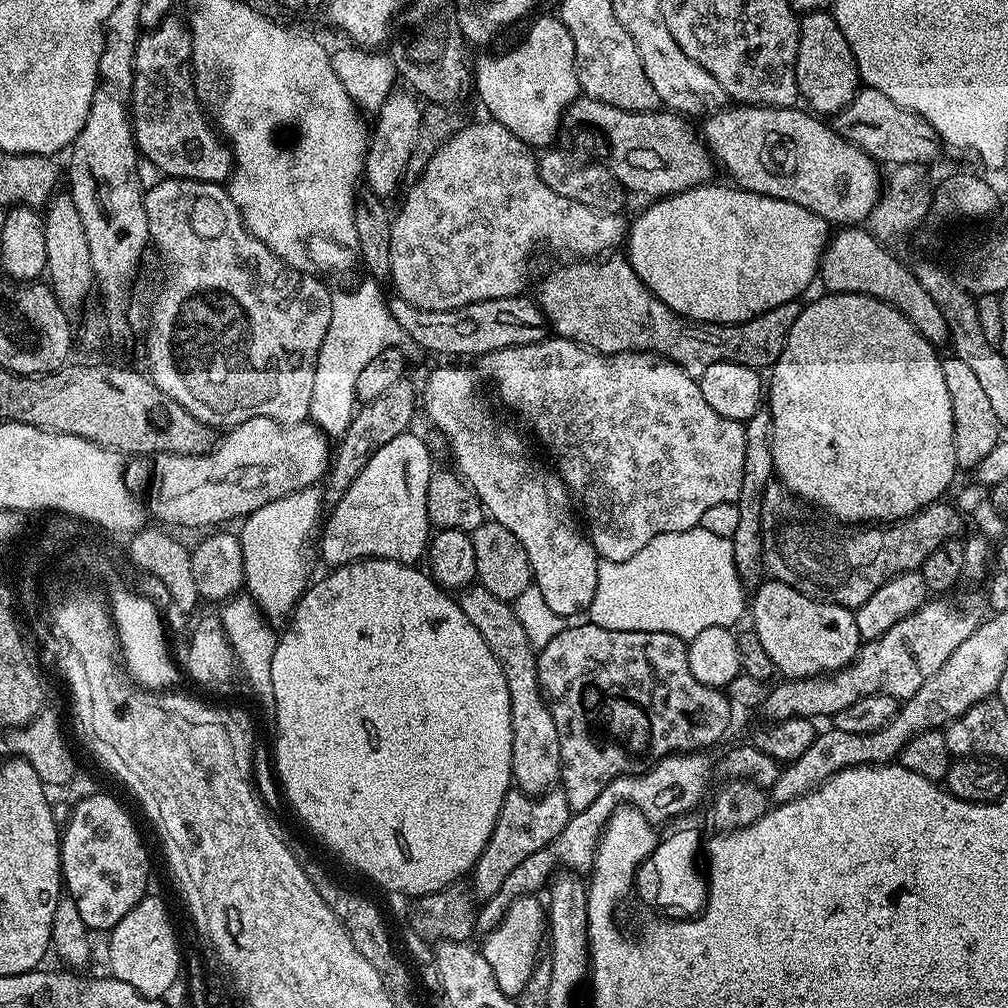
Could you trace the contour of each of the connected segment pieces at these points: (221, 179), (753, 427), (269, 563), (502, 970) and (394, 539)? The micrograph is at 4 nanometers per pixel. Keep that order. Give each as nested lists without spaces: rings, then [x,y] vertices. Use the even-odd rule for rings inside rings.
[[[170,15],[155,28],[140,33],[130,89],[132,132],[141,157],[165,177],[224,184],[232,178],[232,150],[200,107],[192,70],[192,34],[178,16]]]
[[[760,407],[751,418],[743,421],[746,434],[746,458],[742,462],[742,490],[738,501],[738,527],[730,538],[732,557],[738,570],[738,578],[745,589],[752,590],[761,583],[764,571],[762,554],[762,534],[760,533],[760,515],[762,514],[762,494],[774,476],[774,454],[772,453],[772,415],[767,407]]]
[[[319,487],[303,488],[286,494],[243,517],[238,529],[244,563],[244,588],[254,598],[268,623],[276,626],[287,621],[296,603],[309,587],[308,551],[313,551],[314,537],[322,524],[326,505]]]
[[[536,894],[516,897],[514,902],[510,902],[510,910],[506,910],[502,922],[498,922],[496,929],[487,933],[483,940],[482,951],[486,962],[490,962],[490,970],[494,970],[494,982],[498,982],[498,990],[502,990],[502,994],[507,996],[519,997],[534,970],[534,966],[538,963],[538,957],[541,955],[541,953],[539,954],[540,943],[543,945],[546,940],[546,908],[541,897]]]
[[[409,430],[386,442],[362,466],[362,474],[350,482],[350,490],[342,494],[337,504],[331,505],[318,536],[318,552],[320,548],[320,556],[328,566],[369,558],[415,565],[416,559],[427,553],[430,525],[426,486],[434,464],[423,438],[414,433]]]

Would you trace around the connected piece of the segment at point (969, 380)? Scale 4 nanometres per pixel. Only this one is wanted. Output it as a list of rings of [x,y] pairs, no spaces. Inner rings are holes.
[[[948,354],[941,359],[940,365],[942,366],[942,378],[946,378],[946,390],[950,394],[950,406],[954,414],[954,458],[961,469],[972,470],[978,462],[982,462],[982,458],[986,458],[986,454],[990,454],[990,450],[994,450],[996,444],[1000,443],[1002,425],[1000,419],[994,415],[994,409],[990,406],[984,387],[968,363],[962,362],[962,358],[958,358],[955,354]]]

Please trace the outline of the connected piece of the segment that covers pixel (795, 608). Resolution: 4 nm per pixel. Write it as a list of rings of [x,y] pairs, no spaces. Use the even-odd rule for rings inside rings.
[[[765,579],[751,593],[750,620],[751,616],[753,624],[751,624],[751,627],[755,631],[758,642],[762,642],[766,654],[770,654],[773,669],[784,678],[822,676],[830,672],[836,672],[839,668],[845,668],[856,657],[862,643],[853,609],[843,608],[825,600],[810,598],[806,594],[786,586],[781,580]]]

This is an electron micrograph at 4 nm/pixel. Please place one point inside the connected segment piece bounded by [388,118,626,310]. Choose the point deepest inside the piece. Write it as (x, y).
(476, 211)

